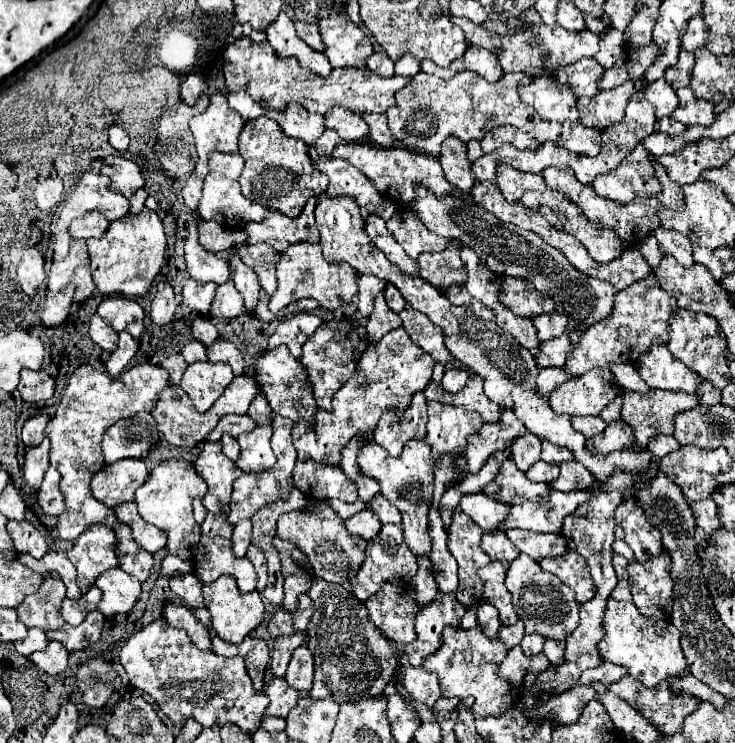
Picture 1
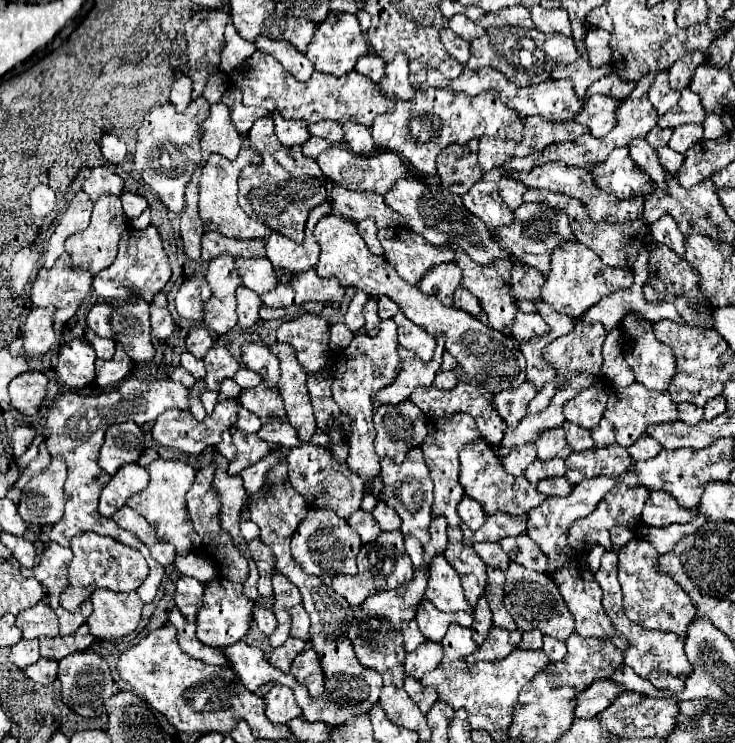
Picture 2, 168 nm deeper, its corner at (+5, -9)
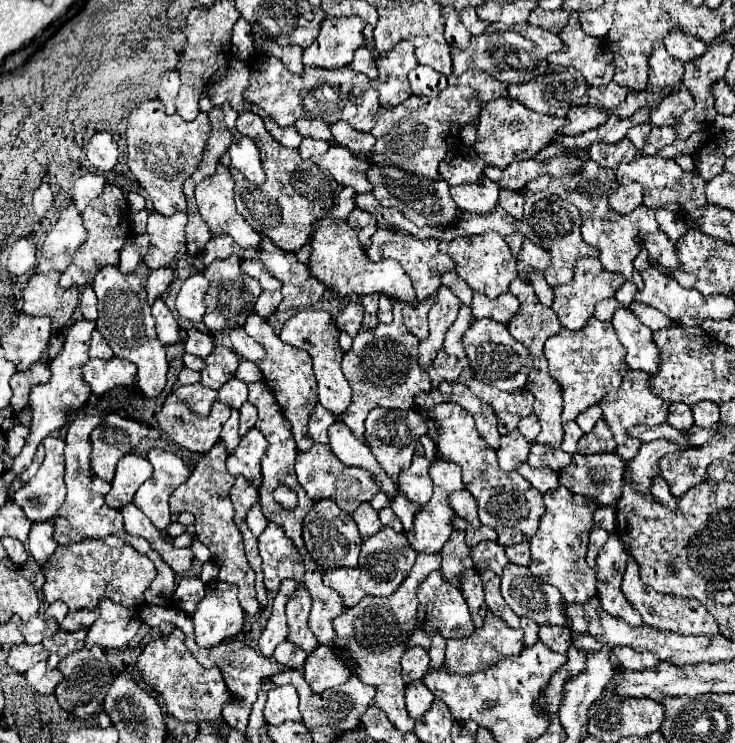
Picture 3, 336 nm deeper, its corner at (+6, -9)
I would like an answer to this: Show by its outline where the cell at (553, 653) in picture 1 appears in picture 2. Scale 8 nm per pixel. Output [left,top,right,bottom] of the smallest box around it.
[542,636,566,660]

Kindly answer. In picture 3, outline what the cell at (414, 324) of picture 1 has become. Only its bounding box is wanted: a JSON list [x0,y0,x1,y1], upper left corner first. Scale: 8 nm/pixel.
[403,296,435,342]

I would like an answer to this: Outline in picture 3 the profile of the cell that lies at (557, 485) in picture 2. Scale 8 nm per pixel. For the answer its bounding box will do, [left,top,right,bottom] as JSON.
[519,462,559,492]

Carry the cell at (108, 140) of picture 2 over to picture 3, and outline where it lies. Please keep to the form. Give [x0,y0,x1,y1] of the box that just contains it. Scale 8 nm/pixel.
[87,132,117,170]

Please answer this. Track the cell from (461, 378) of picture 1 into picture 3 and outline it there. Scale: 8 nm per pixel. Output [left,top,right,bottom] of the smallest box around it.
[427,350,461,386]

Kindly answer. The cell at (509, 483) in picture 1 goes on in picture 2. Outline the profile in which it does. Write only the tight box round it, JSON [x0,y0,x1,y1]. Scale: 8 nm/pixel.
[460,438,546,518]

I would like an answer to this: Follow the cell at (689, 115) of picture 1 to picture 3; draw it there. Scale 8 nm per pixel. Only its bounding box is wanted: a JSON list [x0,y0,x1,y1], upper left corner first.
[651,86,695,126]

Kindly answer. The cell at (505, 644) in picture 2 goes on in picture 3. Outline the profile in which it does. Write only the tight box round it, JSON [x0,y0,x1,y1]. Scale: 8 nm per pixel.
[445,614,523,674]

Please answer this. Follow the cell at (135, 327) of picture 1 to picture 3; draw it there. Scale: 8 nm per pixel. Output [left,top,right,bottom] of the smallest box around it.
[81,288,97,320]

